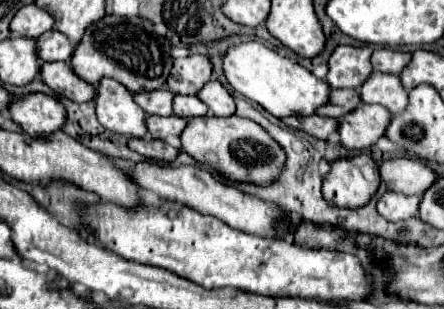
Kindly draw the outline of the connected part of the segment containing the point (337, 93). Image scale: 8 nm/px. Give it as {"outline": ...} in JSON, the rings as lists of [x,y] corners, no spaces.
{"outline":[[[331,90],[331,100],[325,106],[321,106],[321,110],[317,110],[317,114],[339,120],[345,114],[353,112],[359,104],[361,104],[359,90]]]}

